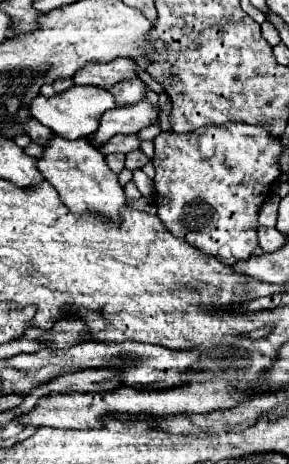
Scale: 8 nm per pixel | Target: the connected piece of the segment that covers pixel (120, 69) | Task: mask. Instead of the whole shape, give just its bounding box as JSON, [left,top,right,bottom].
[73,58,137,90]

